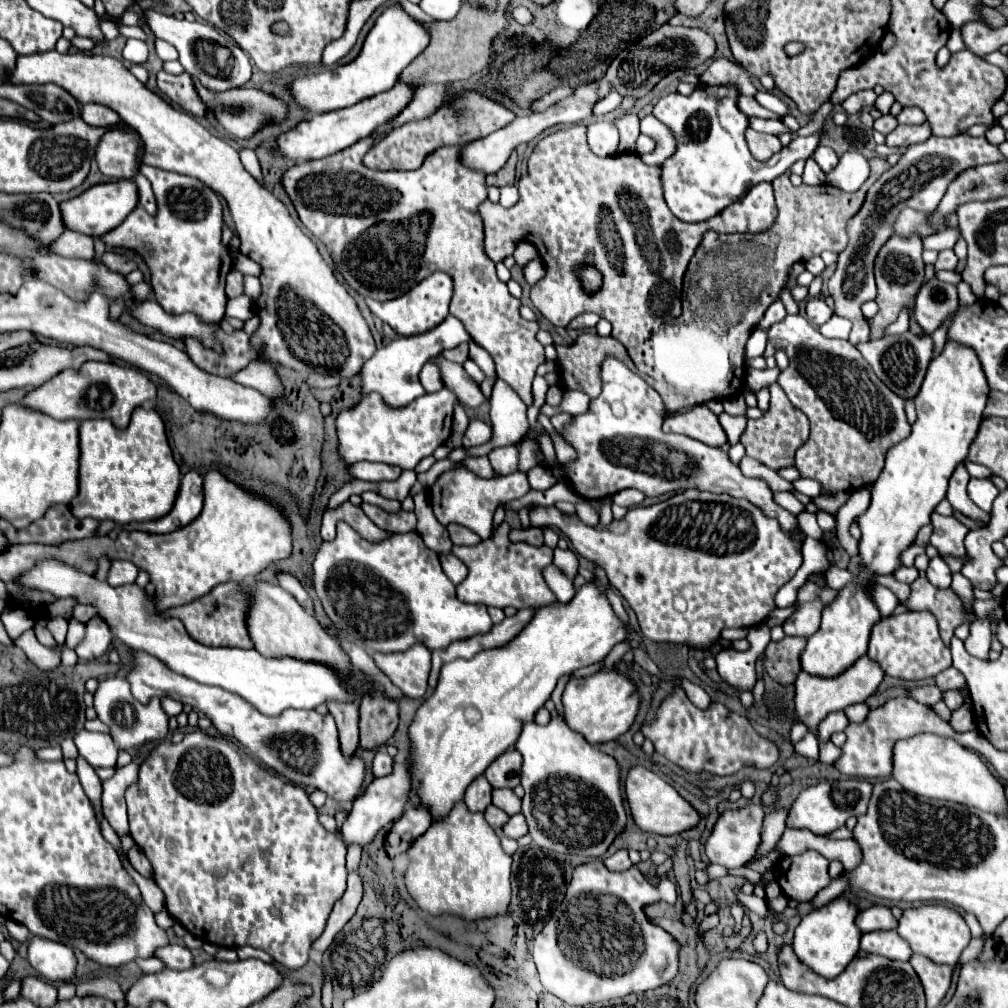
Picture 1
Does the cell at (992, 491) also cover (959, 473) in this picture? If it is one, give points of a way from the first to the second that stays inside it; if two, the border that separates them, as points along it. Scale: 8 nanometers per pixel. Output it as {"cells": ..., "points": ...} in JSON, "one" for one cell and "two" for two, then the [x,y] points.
{"cells":"two","points":[[971,477],[969,480],[966,480],[967,494],[981,511],[987,512],[990,515]]}

